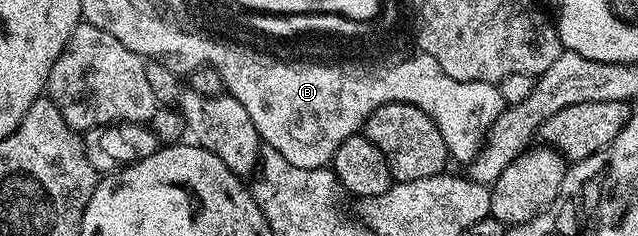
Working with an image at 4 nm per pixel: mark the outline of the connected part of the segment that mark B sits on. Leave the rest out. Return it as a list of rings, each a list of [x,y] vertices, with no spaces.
[[[169,29],[169,39],[123,39],[123,47],[129,47],[129,51],[138,54],[139,57],[148,60],[162,59],[167,61],[172,69],[184,70],[197,69],[209,65],[221,75],[224,90],[245,111],[249,111],[249,116],[253,117],[259,129],[262,129],[259,140],[264,146],[273,151],[277,151],[293,167],[309,167],[310,169],[322,169],[330,166],[335,160],[337,147],[345,139],[356,136],[364,128],[365,122],[373,111],[382,105],[388,105],[391,97],[397,99],[397,103],[406,103],[425,111],[433,123],[437,123],[437,131],[441,131],[441,139],[445,139],[445,147],[450,160],[464,161],[470,163],[475,160],[485,138],[491,131],[491,125],[499,118],[505,108],[502,91],[498,84],[490,81],[462,81],[453,79],[445,75],[445,71],[433,59],[433,55],[422,51],[416,52],[416,57],[411,57],[408,61],[400,60],[391,73],[391,87],[385,85],[369,85],[367,81],[351,81],[349,77],[337,77],[339,73],[323,73],[321,69],[296,68],[294,66],[274,66],[272,62],[261,61],[249,57],[239,49],[223,49],[223,45],[211,45],[211,41],[199,41],[199,37],[183,37],[183,33],[175,33],[175,29]]]

